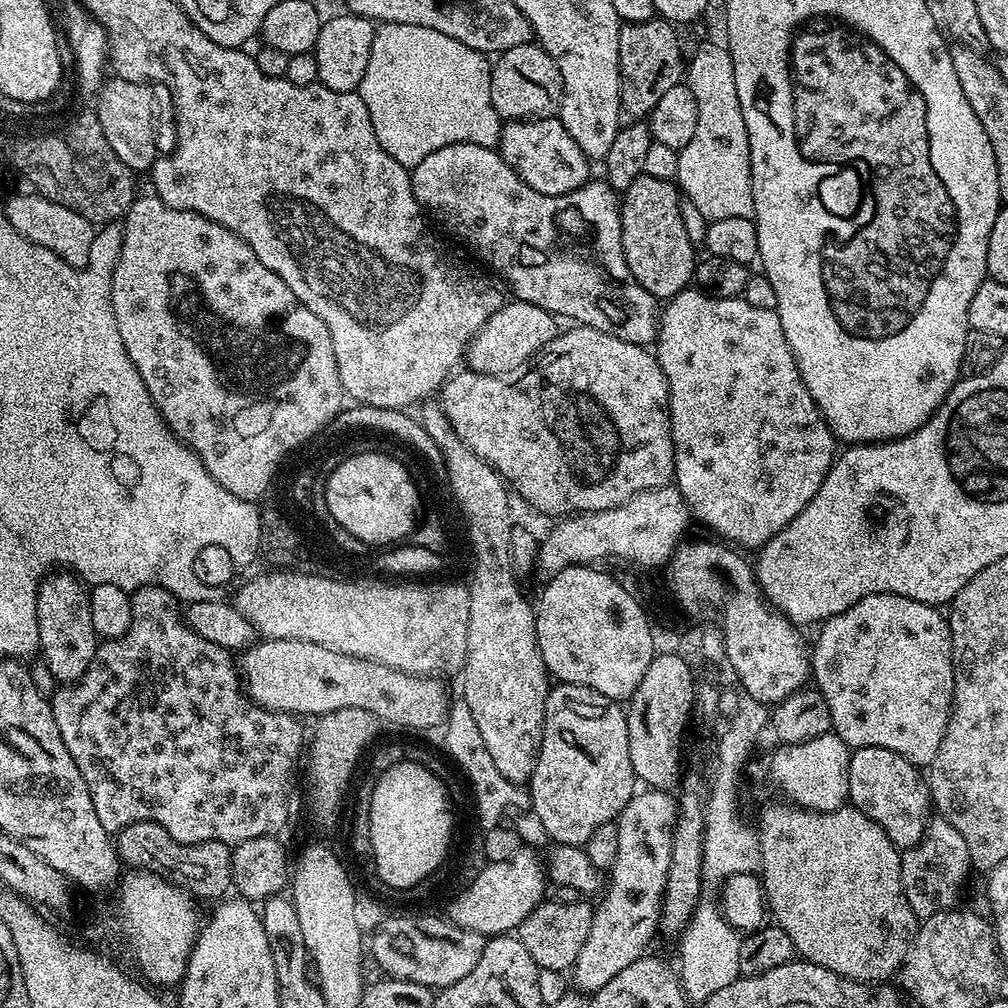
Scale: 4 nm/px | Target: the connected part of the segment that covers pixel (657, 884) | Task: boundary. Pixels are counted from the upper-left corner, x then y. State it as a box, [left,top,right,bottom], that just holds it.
[570,790,678,994]

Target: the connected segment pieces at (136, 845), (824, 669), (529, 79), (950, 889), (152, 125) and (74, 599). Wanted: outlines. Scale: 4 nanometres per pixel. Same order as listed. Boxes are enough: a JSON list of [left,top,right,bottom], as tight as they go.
[[114,820,233,902],[810,592,954,766],[490,42,564,121],[900,818,971,921],[94,78,158,174],[36,570,98,685]]

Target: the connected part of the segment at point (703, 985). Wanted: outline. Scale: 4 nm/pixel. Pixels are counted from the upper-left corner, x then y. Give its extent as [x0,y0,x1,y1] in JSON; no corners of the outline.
[678,899,742,1002]

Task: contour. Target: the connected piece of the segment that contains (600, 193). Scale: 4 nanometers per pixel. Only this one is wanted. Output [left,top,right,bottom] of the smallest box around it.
[411,144,658,346]

